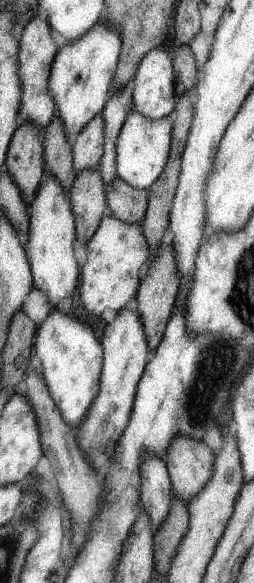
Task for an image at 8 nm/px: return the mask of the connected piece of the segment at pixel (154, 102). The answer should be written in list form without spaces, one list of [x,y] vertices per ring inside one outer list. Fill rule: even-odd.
[[[164,47],[152,49],[150,53],[144,54],[140,61],[139,70],[129,86],[132,89],[132,102],[134,110],[146,115],[151,119],[168,117],[176,108],[176,68],[172,66],[172,54]]]

